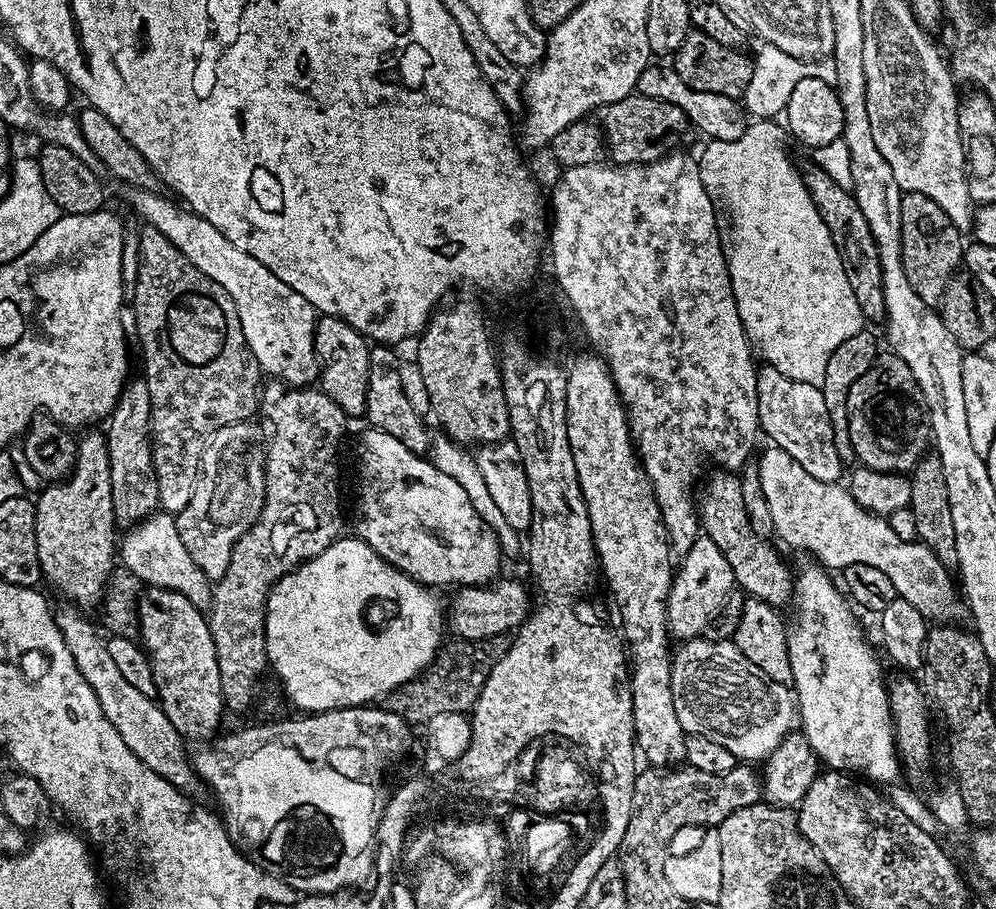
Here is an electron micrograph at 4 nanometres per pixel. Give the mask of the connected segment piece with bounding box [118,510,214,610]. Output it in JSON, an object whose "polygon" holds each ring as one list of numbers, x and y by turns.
{"polygon":[[163,510,146,517,129,527,123,533,118,544,118,560,123,567,128,568,145,585,155,588,165,588,186,594,190,602,200,609,207,609,212,602,213,581,190,558,190,550,182,546,182,538,178,534,175,515]]}

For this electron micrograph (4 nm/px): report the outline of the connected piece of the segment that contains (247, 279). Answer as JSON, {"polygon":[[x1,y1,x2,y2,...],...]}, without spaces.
{"polygon":[[127,185,124,191,126,191,126,200,129,206,140,217,147,220,145,223,149,227,158,230,174,247,179,249,180,253,182,253,182,255,186,257,186,259,190,261,196,269,201,270,201,272,206,274,207,277,211,278,212,281,218,282,223,287,223,289,226,290,228,294,230,294,232,300,235,302,236,309,238,310,239,321,242,322,244,340,247,342,248,348,254,354,256,361,258,361,263,373,266,373,267,375,269,373,272,375,269,377,278,379,279,381,282,381,291,387,307,387,308,385,311,385,317,381,317,378,319,377,319,359,317,357,315,348,313,347,313,334,316,329,318,313,313,305,306,301,306,298,302,297,300,292,293,290,293,288,290,287,286,282,282,282,282,280,278,278,276,274,270,271,268,267,263,266,262,262,259,262,258,259,254,258,250,254,246,254,244,250,239,250,238,247,234,246,234,244,230,242,230,240,226,238,226,236,222,234,222,232,218,230,212,223,205,219,204,216,200,216,191,209,180,205,177,201,174,201,175,203,172,202,168,197,158,194,159,191,156,191,155,189]]}

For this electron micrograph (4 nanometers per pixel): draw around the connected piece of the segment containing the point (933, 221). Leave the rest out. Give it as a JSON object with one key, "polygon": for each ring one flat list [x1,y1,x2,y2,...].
{"polygon":[[913,192,903,193,901,198,901,228,902,266,906,270,906,278,922,302,939,305,947,284,957,275,964,258,966,244,960,241,963,240,962,233,934,198]]}

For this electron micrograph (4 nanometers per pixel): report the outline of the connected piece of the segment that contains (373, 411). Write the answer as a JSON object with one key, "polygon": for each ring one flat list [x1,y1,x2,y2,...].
{"polygon":[[377,343,369,347,370,370,368,371,368,385,366,386,366,420,373,428,380,428,386,434,398,438,417,454,424,454,430,448,430,431,424,423,425,417,419,416,410,406,406,394,402,391,402,378,400,377,401,357,396,357,397,349,387,344]]}

